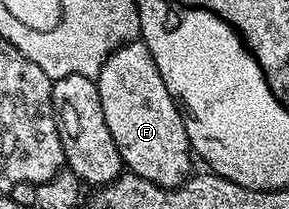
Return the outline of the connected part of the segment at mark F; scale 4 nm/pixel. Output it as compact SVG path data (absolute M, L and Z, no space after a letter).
M137 38L111 52L95 81L98 98L102 98L102 114L106 114L106 126L110 126L110 138L114 138L114 146L118 146L125 169L163 188L180 187L193 171L192 144L186 134L184 115L170 90L166 90L166 82L162 82L162 74L158 74L158 66L144 41Z

